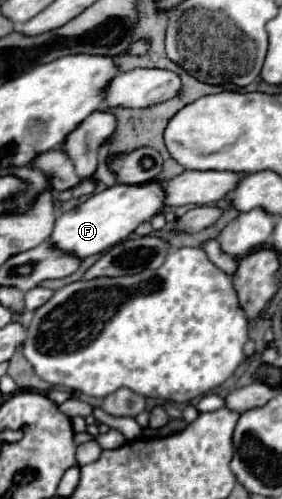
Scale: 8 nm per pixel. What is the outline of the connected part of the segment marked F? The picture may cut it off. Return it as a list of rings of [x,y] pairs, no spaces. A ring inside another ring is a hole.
[[[142,183],[142,185],[114,185],[96,195],[88,201],[80,203],[72,211],[66,211],[56,217],[54,229],[46,239],[46,245],[68,253],[76,259],[86,259],[98,255],[116,243],[124,241],[134,233],[134,229],[150,221],[162,209],[162,187],[164,183]]]

